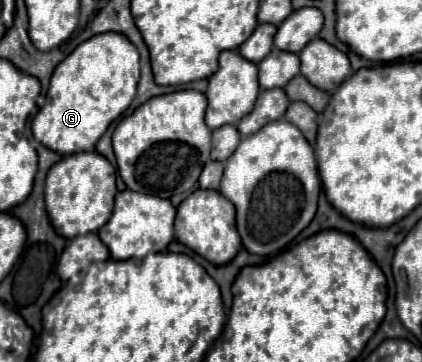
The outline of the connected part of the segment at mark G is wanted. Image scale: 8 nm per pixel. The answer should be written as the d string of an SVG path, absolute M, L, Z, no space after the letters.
M113 31L93 35L55 67L45 105L31 123L33 137L61 155L93 151L107 127L131 105L137 83L139 53L135 45Z

